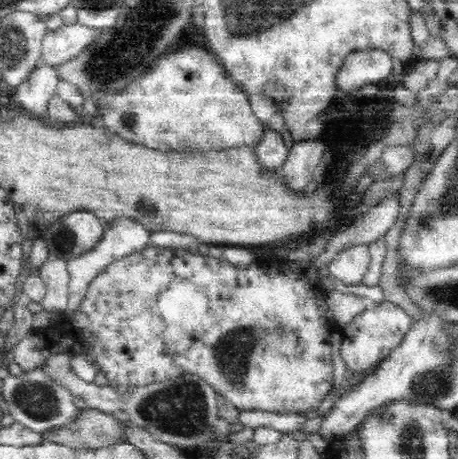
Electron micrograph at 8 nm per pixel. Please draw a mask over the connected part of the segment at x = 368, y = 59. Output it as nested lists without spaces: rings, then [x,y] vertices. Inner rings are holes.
[[[370,45],[344,57],[337,86],[345,92],[360,92],[363,85],[376,83],[392,72],[393,56],[384,47]]]

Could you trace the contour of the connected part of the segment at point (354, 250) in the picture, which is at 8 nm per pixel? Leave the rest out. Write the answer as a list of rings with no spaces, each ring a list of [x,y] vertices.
[[[359,242],[344,248],[338,248],[326,264],[328,270],[346,285],[362,283],[370,268],[371,253],[369,244]]]

